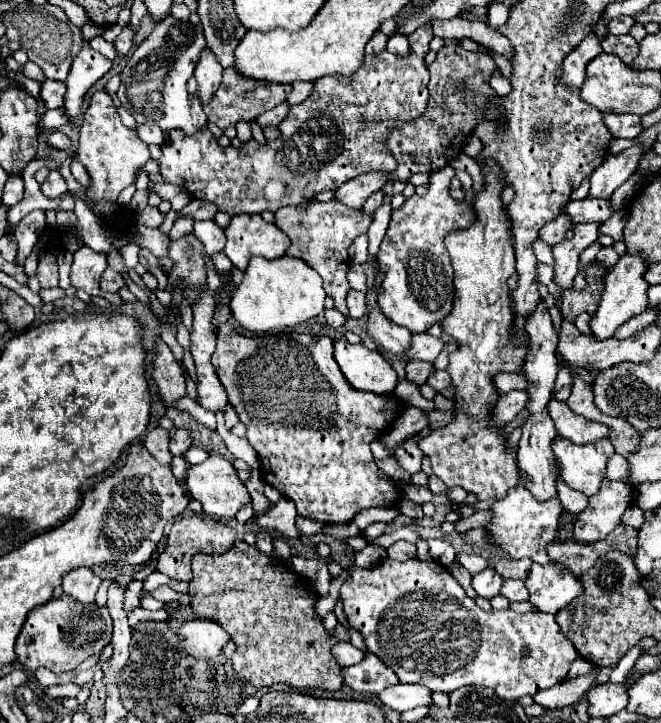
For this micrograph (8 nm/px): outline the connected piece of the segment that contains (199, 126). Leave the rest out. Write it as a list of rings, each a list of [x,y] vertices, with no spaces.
[[[170,14],[156,24],[144,42],[140,42],[122,70],[122,84],[118,88],[122,106],[138,124],[154,122],[162,128],[162,132],[184,130],[186,136],[192,136],[208,126],[208,116],[202,110],[202,102],[188,94],[186,88],[204,46],[206,38],[200,26],[190,20],[176,20]]]

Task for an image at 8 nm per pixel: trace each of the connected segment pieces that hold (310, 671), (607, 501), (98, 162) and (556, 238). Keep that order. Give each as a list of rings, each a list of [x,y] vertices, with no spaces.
[[[236,540],[234,548],[222,556],[194,556],[192,572],[194,578],[190,582],[190,608],[198,618],[218,622],[232,636],[236,644],[232,664],[240,678],[258,688],[288,684],[298,690],[324,688],[336,692],[344,686],[342,666],[332,656],[332,648],[338,642],[350,642],[350,630],[344,624],[336,624],[334,632],[328,632],[324,628],[324,622],[314,608],[318,596],[312,592],[310,580],[306,576],[294,572],[276,556],[264,554],[256,546],[246,544],[244,540]]]
[[[604,480],[600,492],[588,498],[586,510],[578,514],[574,524],[574,540],[580,544],[604,540],[616,526],[622,524],[626,508],[634,504],[634,496],[632,486],[618,480]]]
[[[98,90],[92,94],[90,106],[82,116],[80,144],[74,156],[84,164],[90,176],[90,186],[84,194],[84,200],[88,204],[96,204],[102,200],[116,204],[120,192],[134,182],[136,170],[150,160],[150,150],[148,144],[144,144],[136,136],[136,130],[130,130],[122,124],[116,106],[112,102],[112,96],[106,90]]]
[[[560,212],[554,220],[550,220],[550,222],[542,228],[540,238],[542,238],[544,242],[548,242],[550,246],[554,246],[554,244],[558,244],[558,242],[564,240],[564,234],[566,234],[566,230],[568,230],[570,226],[572,226],[572,218],[570,218],[566,212]]]

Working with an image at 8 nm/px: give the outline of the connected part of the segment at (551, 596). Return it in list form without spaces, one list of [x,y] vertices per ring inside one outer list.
[[[560,562],[548,566],[532,564],[532,570],[526,578],[526,588],[530,590],[530,602],[548,614],[558,614],[558,610],[578,598],[584,588],[580,576],[572,574]]]

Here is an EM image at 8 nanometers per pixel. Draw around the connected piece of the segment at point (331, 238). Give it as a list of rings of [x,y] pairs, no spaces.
[[[338,200],[332,202],[304,202],[298,206],[284,206],[276,212],[276,220],[274,224],[290,238],[292,246],[288,250],[290,256],[304,260],[308,266],[312,266],[324,280],[324,290],[326,294],[334,300],[334,306],[340,314],[344,314],[344,318],[348,320],[348,304],[346,304],[346,296],[348,296],[348,280],[346,280],[346,272],[348,272],[348,248],[354,242],[356,236],[364,234],[370,226],[372,218],[366,216],[360,210],[348,208]]]

